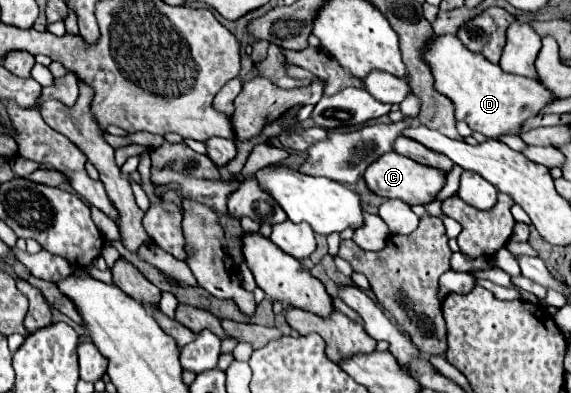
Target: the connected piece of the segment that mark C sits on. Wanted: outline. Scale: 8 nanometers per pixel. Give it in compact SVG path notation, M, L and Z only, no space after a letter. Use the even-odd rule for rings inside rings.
M388 152L382 158L378 158L376 162L372 162L366 168L362 178L364 178L366 186L374 194L378 194L382 198L398 198L398 200L404 200L410 206L414 206L414 204L428 204L440 192L440 188L446 184L446 178L444 178L444 174L440 170L416 164L414 160L404 158L404 156L396 154L396 152Z

